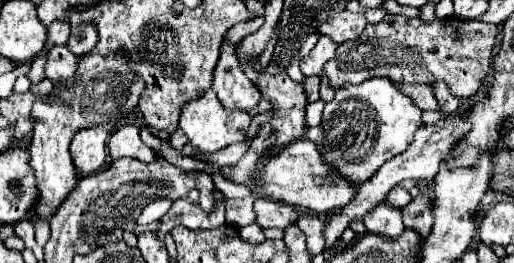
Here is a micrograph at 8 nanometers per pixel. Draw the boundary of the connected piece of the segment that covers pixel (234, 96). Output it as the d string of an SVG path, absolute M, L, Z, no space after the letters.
M222 43L212 89L226 109L238 111L252 111L262 97L260 89L240 69L236 49L230 43Z

